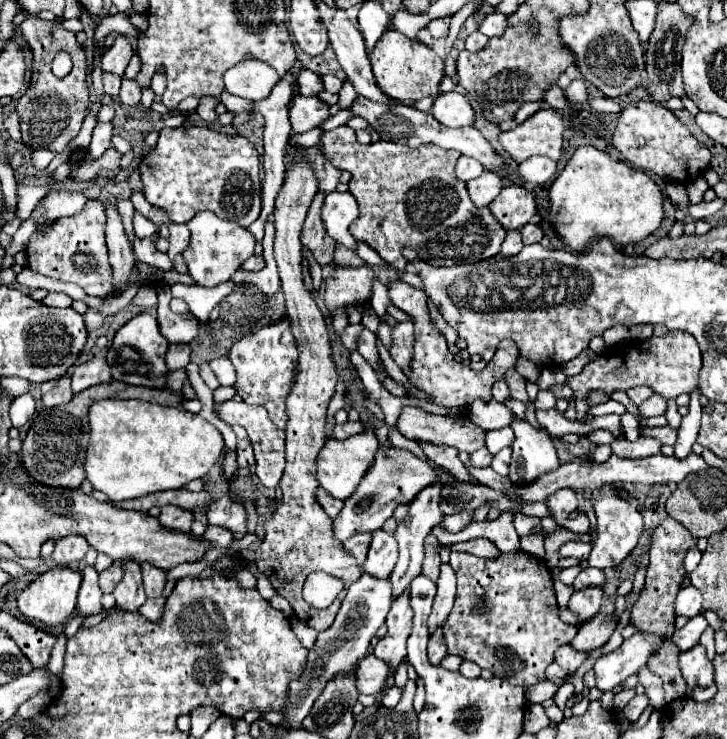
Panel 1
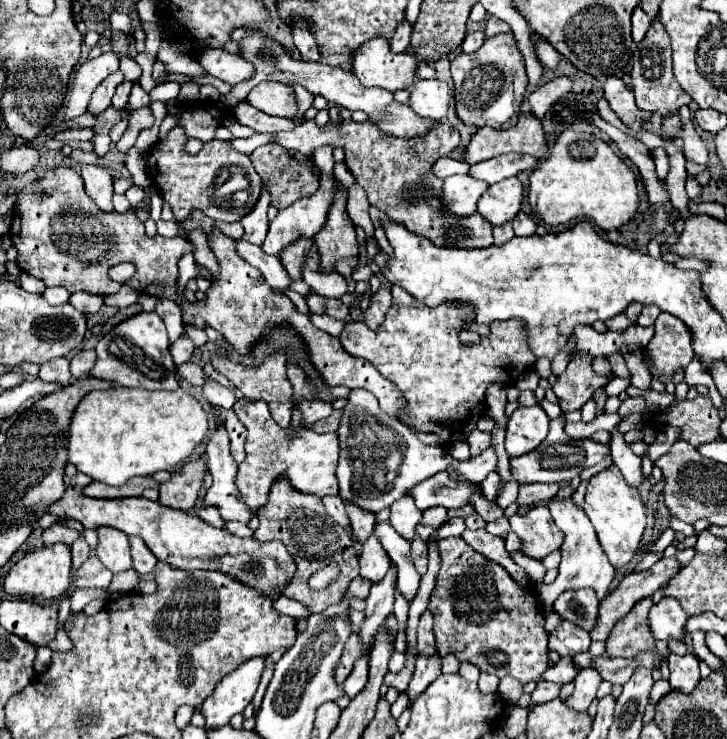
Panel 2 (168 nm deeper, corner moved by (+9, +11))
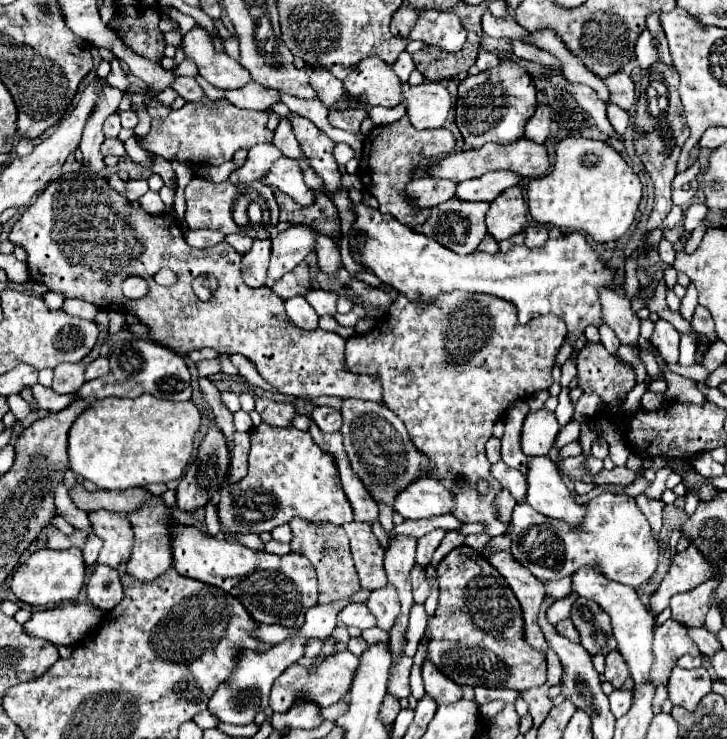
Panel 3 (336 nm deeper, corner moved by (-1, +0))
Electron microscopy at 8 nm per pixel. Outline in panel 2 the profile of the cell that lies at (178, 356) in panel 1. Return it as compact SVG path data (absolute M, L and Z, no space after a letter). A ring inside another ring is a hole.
M180 336L176 342L172 342L170 346L170 354L174 364L184 364L190 360L190 354L194 350L194 342L188 336Z

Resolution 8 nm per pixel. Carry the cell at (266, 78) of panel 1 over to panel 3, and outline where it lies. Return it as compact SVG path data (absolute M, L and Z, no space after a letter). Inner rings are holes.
M198 25L184 35L182 51L186 59L196 63L198 73L214 87L240 89L252 79L236 59L228 57L222 51L216 51L210 35Z

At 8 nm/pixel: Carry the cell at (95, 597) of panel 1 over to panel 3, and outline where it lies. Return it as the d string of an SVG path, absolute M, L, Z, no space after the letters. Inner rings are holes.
M90 533L90 535L88 535L88 541L86 541L84 549L82 549L86 565L92 565L92 563L94 563L96 559L98 559L98 553L100 553L100 547L102 547L102 541L98 539L98 535Z

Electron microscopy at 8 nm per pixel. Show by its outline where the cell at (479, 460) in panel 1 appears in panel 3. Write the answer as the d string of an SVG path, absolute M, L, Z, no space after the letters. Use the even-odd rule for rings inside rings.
M490 437L486 443L486 457L490 463L498 463L500 461L500 439L498 437Z

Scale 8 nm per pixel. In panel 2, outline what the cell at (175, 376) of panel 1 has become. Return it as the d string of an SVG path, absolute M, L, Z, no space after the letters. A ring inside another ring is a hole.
M184 362L184 364L176 366L176 372L178 372L180 380L186 380L186 382L190 382L194 386L202 386L204 384L204 372L194 362Z

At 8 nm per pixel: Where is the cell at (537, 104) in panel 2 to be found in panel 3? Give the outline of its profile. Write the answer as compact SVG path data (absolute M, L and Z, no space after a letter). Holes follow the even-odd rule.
M538 105L536 113L526 123L524 139L530 139L534 143L546 143L548 129L550 129L550 107Z

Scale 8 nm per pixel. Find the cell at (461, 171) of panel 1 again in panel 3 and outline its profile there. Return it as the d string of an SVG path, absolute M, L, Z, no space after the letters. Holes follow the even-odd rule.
M418 177L412 179L406 187L406 197L414 203L416 209L432 209L450 197L454 197L456 185L448 179L436 179L436 177Z

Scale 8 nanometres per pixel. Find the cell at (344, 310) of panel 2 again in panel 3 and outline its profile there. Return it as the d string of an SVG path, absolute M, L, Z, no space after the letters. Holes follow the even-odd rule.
M310 289L304 297L314 309L318 315L334 315L336 313L336 299L338 295L336 293L330 293L330 291L320 291L320 289Z

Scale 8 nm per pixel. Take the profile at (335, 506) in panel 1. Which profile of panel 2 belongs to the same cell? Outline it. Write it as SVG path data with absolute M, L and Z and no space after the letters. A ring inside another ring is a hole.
M324 496L324 508L326 512L344 528L344 530L350 530L350 522L348 522L348 516L344 512L344 502L340 500L340 496Z

